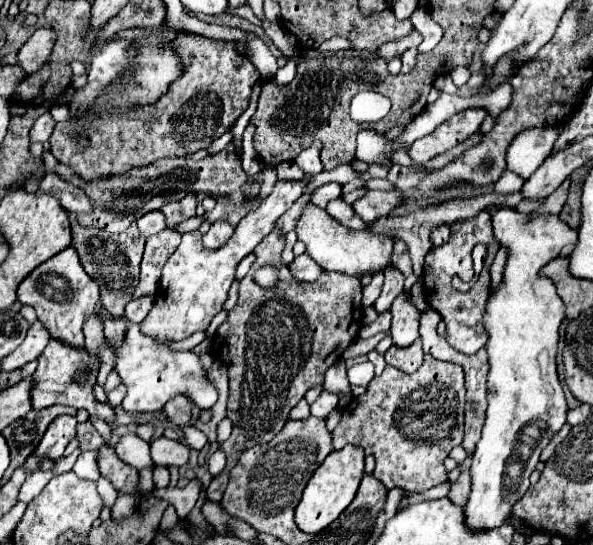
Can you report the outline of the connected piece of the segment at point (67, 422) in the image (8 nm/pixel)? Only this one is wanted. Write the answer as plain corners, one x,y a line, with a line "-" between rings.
61,415
49,425
49,429
45,431
39,447
25,461
25,467
29,469
29,473
37,471
41,461
45,461
45,459
55,461
63,455
65,447
75,437
75,425
77,425
75,417
69,417
69,415

